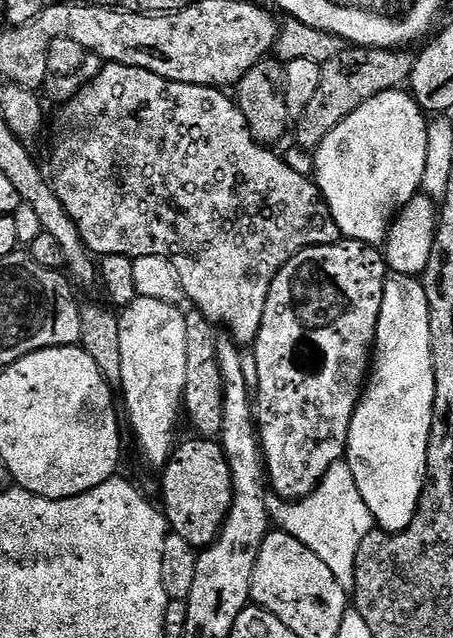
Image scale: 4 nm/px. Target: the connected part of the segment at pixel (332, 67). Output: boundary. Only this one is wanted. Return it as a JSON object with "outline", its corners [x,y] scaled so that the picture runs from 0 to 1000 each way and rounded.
{"outline":[[[775,74],[770,78],[755,80],[746,88],[733,91],[722,100],[711,102],[711,108],[706,110],[706,130],[698,133],[698,147],[689,147],[689,160],[680,160],[680,166],[667,176],[664,182],[656,183],[653,194],[658,194],[658,226],[667,232],[678,232],[678,235],[691,235],[700,232],[702,224],[715,218],[715,215],[731,207],[742,196],[751,193],[759,185],[768,185],[768,179],[777,179],[777,172],[786,172],[795,166],[804,166],[804,160],[812,160],[821,154],[830,154],[832,150],[843,150],[850,144],[868,144],[881,135],[879,130],[890,130],[894,124],[896,114],[901,110],[898,96],[887,96],[879,85],[854,85],[843,78],[806,78],[801,75],[784,75]]]}

